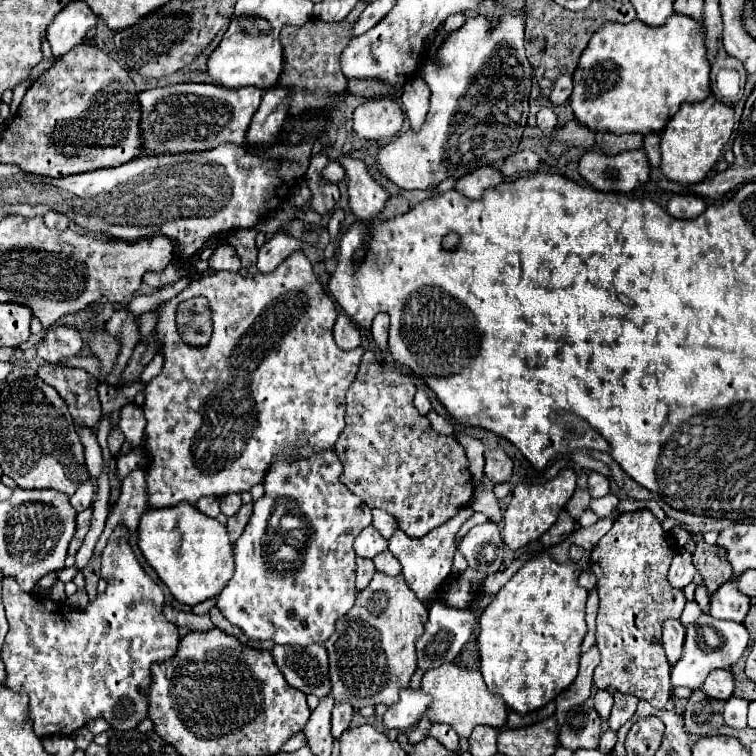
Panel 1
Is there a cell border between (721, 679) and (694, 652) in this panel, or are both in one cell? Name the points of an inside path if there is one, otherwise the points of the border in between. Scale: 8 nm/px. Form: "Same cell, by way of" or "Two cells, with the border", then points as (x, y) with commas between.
Two cells, with the border (702, 689), (703, 684), (707, 679), (707, 676), (713, 670), (730, 669)

